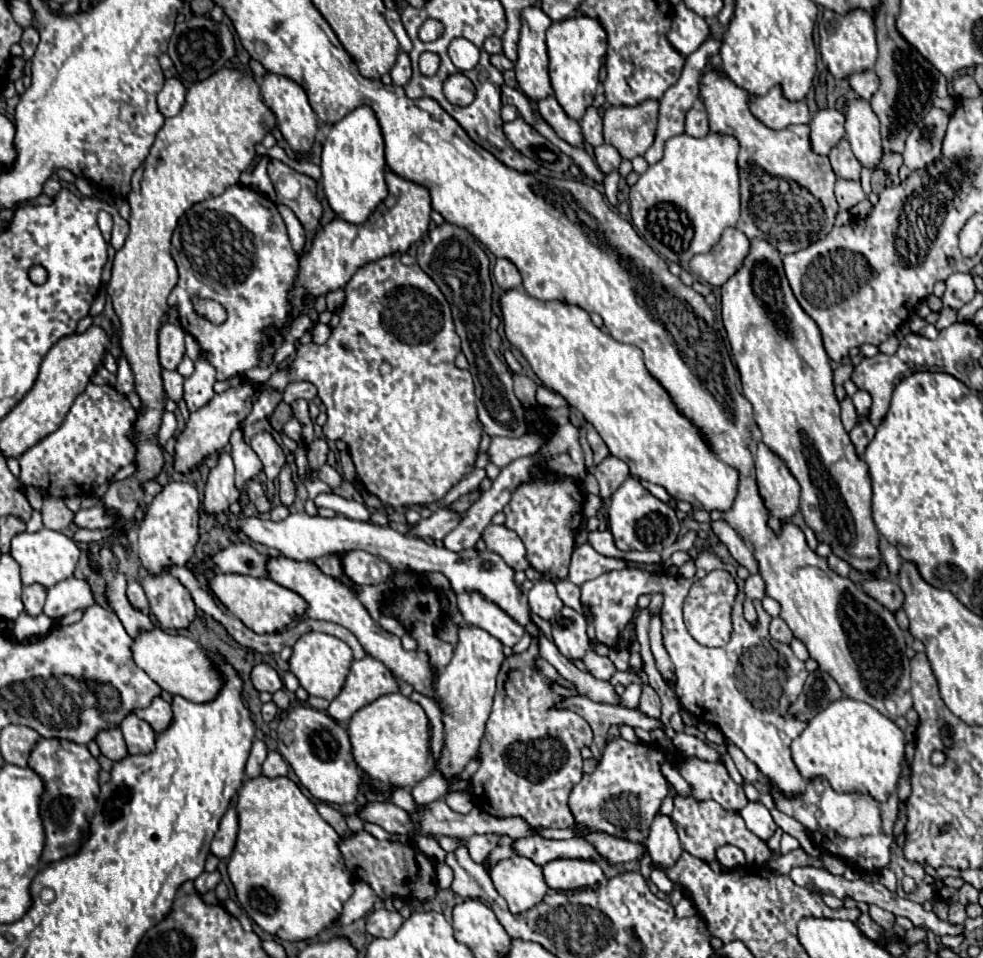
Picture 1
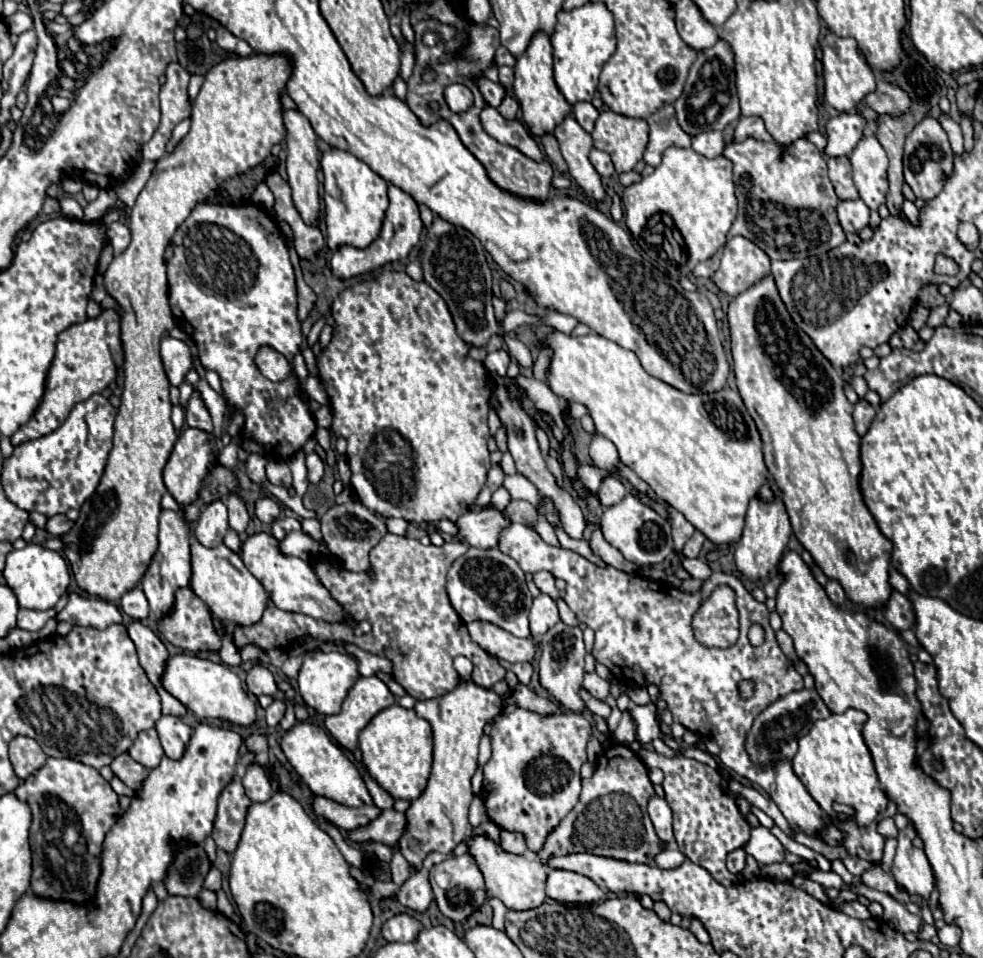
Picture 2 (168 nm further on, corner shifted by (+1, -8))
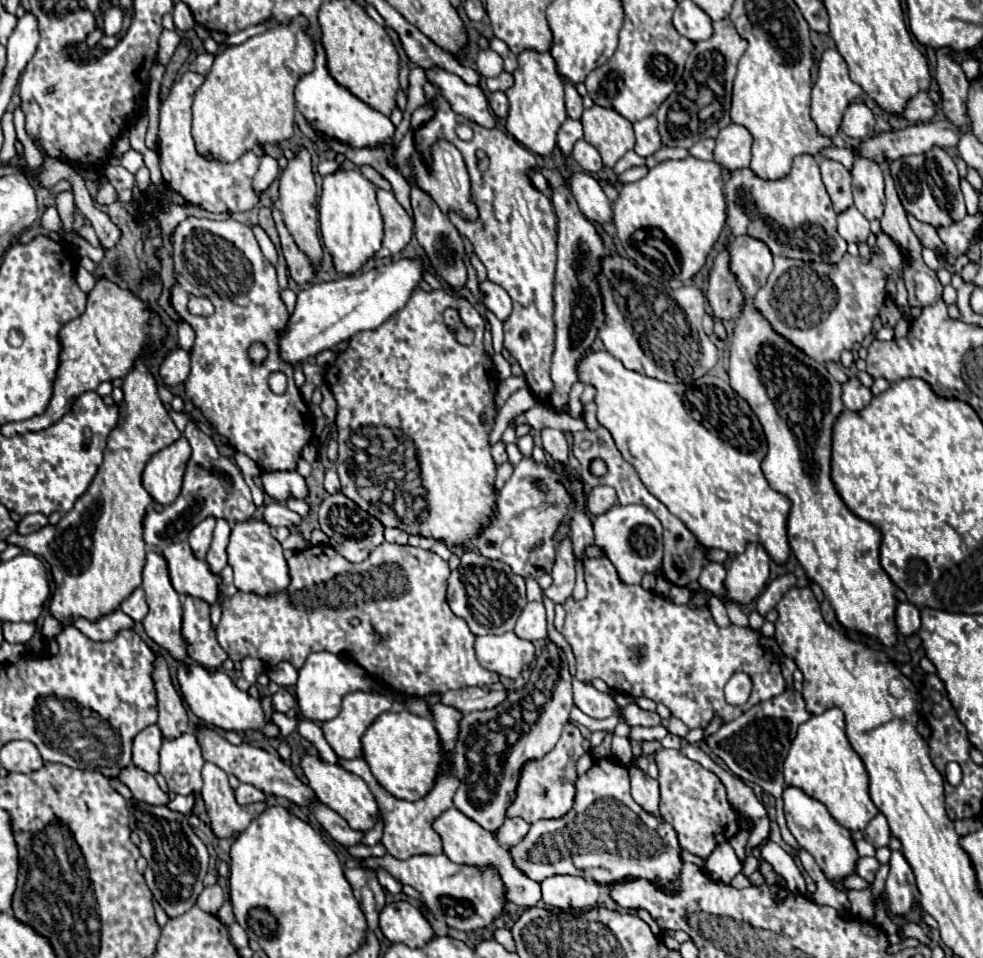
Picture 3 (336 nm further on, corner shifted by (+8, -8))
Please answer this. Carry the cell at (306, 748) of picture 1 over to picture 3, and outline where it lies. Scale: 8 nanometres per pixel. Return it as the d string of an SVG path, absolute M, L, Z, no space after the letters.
M303 753L301 755L301 769L307 777L307 783L311 785L311 789L315 791L317 799L331 807L333 811L337 811L353 829L359 829L359 831L369 831L373 825L375 825L375 819L377 819L377 803L375 803L375 797L373 793L369 791L367 783L353 775L351 771L343 769L341 765L329 765L325 763L319 755L311 755L311 753Z

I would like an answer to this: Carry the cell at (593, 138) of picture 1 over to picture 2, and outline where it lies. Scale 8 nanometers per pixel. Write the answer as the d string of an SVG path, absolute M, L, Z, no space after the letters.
M574 103L572 113L574 113L576 121L584 127L584 131L592 133L594 121L596 121L596 117L598 117L598 111L594 109L594 105L592 105L592 103Z

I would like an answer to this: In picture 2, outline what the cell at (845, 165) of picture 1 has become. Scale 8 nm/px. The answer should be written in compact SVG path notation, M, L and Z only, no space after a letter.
M832 157L828 159L828 177L834 185L834 191L838 199L856 199L858 191L852 181L852 167L848 163L848 157Z

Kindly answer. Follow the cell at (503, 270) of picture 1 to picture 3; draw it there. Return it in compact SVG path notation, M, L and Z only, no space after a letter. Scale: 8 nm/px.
M483 281L479 285L481 293L483 293L483 303L489 311L493 311L497 315L497 319L505 321L509 315L511 315L511 299L507 295L507 291L493 283L493 281Z

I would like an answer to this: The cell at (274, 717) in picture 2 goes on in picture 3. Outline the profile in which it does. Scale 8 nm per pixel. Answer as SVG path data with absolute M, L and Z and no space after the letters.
M279 689L275 695L271 695L271 705L273 705L273 711L287 713L295 705L295 699L285 689Z

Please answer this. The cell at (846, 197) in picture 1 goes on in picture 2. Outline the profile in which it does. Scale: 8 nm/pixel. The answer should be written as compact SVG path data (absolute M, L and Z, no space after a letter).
M862 199L856 201L840 201L838 203L838 219L844 231L848 233L860 233L864 227L868 227L870 221L870 209Z

